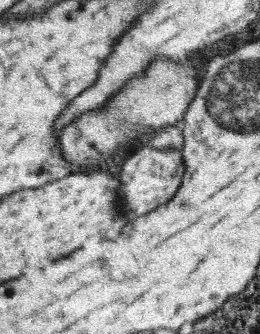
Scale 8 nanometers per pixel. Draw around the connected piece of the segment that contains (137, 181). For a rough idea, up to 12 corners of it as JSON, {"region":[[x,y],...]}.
{"region":[[141,149],[118,175],[123,214],[137,217],[181,187],[181,150]]}

